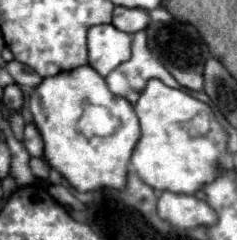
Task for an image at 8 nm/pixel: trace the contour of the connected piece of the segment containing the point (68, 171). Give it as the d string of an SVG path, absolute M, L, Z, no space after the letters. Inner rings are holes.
M79 65L71 71L45 77L29 93L29 111L45 141L45 161L77 191L93 191L101 187L121 189L125 185L129 157L139 139L139 121L131 103L125 97L113 95L107 89L105 79L91 65ZM83 103L107 107L111 115L119 119L115 133L109 137L85 137L77 125L83 115Z

